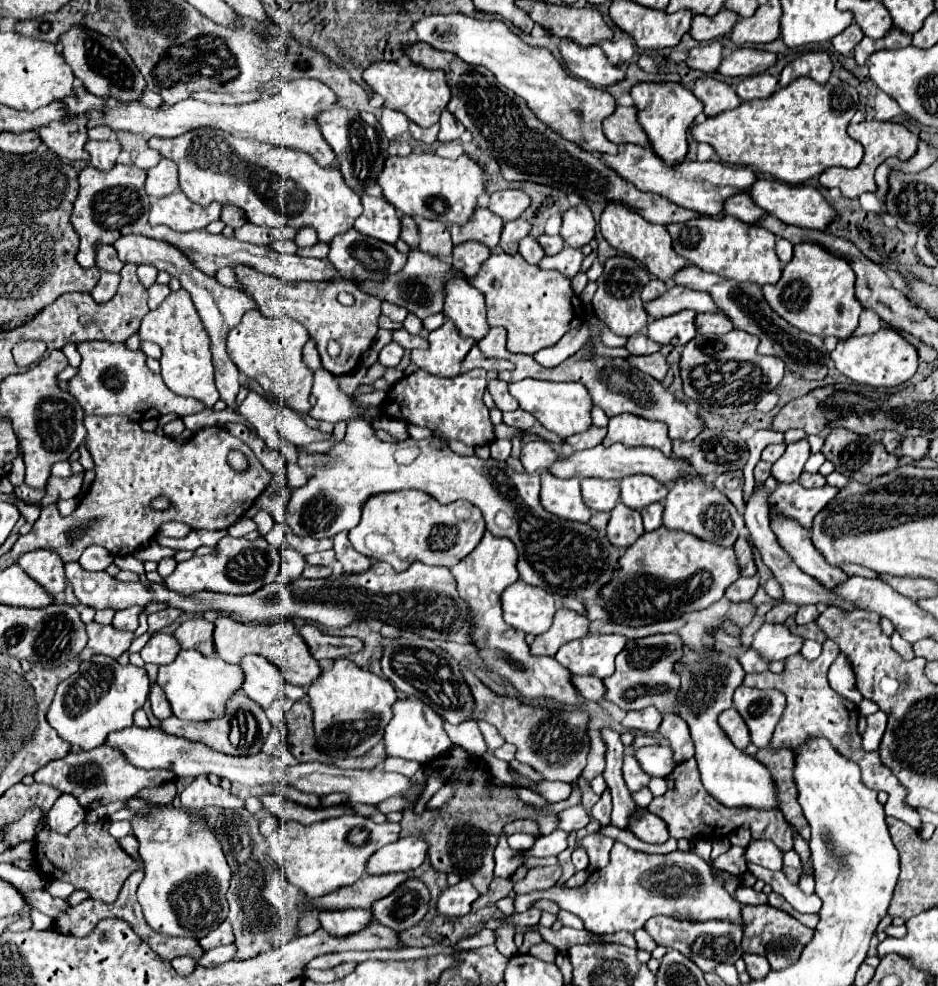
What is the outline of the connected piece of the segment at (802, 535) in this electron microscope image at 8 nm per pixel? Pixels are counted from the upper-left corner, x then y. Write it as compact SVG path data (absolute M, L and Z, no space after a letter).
M776 517L772 521L772 531L778 537L780 545L792 555L796 565L804 573L808 573L814 579L818 579L820 583L824 583L824 587L832 587L832 583L840 583L840 579L844 579L846 573L840 567L830 567L826 563L826 559L820 555L820 551L816 551L816 547L812 547L812 541L806 539L808 531L804 527L800 527L796 521Z

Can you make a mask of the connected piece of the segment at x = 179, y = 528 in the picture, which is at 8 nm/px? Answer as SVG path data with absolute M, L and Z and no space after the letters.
M176 521L164 523L158 529L158 535L164 535L164 537L186 537L188 533L190 533L190 527L184 523L176 523Z

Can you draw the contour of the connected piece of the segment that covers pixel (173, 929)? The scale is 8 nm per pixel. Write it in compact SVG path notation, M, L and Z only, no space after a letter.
M168 805L156 807L146 815L124 807L110 815L110 821L132 823L132 835L138 839L138 853L144 863L144 879L138 887L138 901L144 909L146 923L154 931L202 939L226 919L226 891L232 873L220 841L212 835L204 817Z

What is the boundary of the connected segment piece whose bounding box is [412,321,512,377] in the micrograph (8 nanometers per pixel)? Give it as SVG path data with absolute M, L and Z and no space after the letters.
M444 321L442 327L438 327L436 331L432 331L428 335L428 343L430 347L426 351L420 351L420 349L414 349L412 351L412 363L418 365L420 369L424 371L430 371L432 375L440 375L440 377L456 377L460 373L466 373L474 367L484 367L486 371L494 369L494 371L500 371L500 369L512 369L512 363L508 361L502 361L502 359L488 359L484 357L480 351L474 351L474 357L468 357L468 353L476 347L476 343L472 339L464 339L460 335L456 335L456 327L452 325L452 321Z

